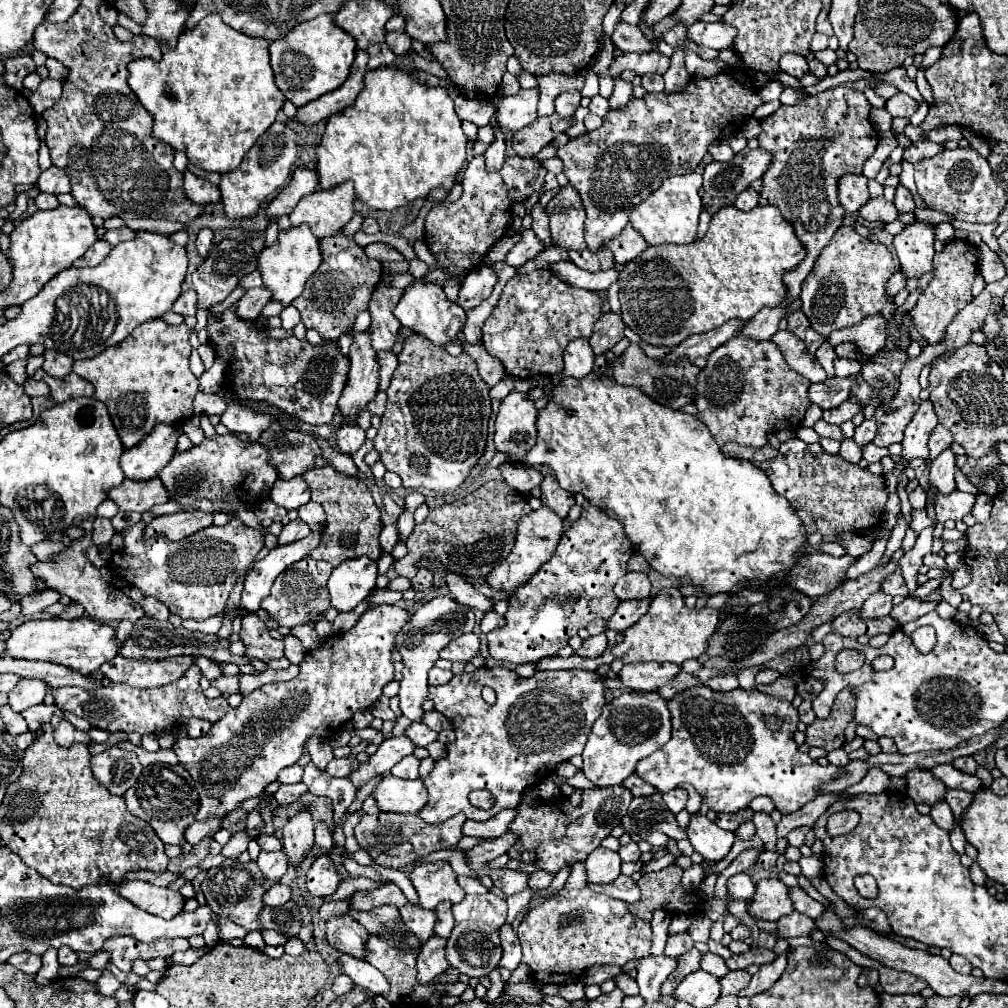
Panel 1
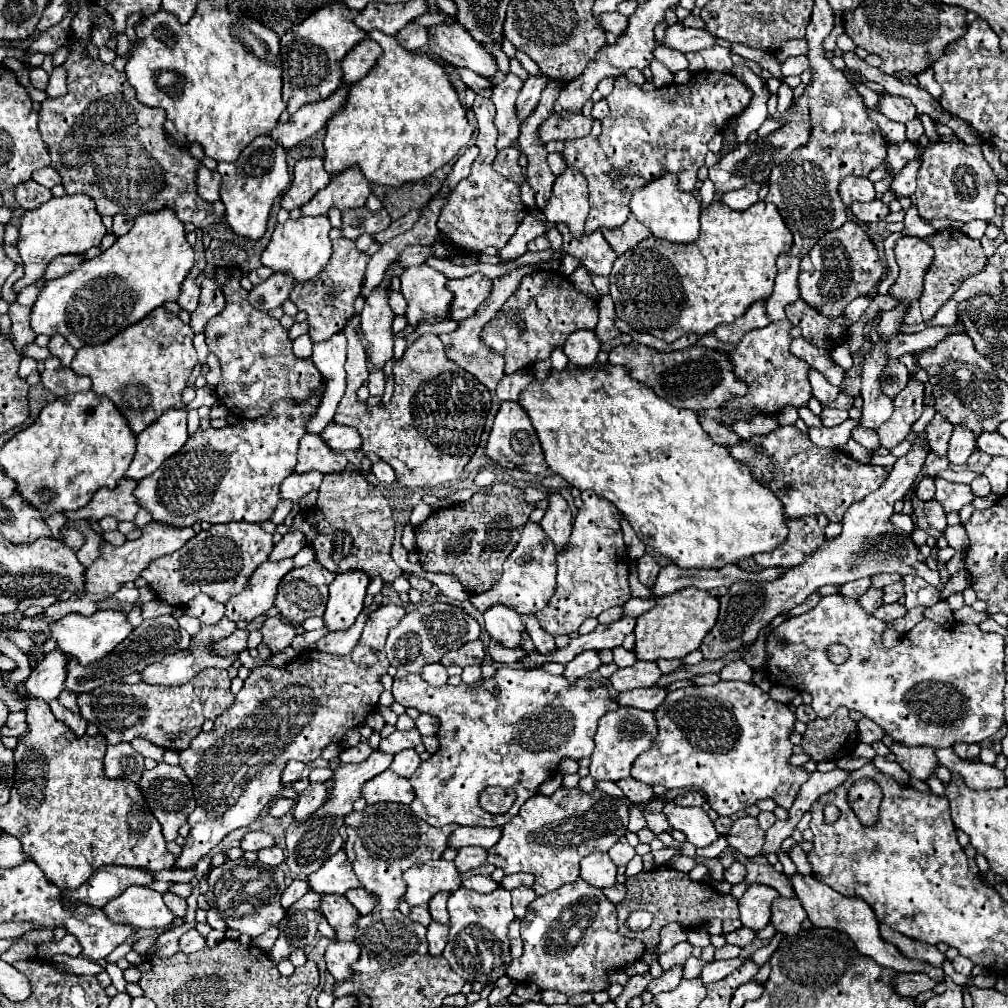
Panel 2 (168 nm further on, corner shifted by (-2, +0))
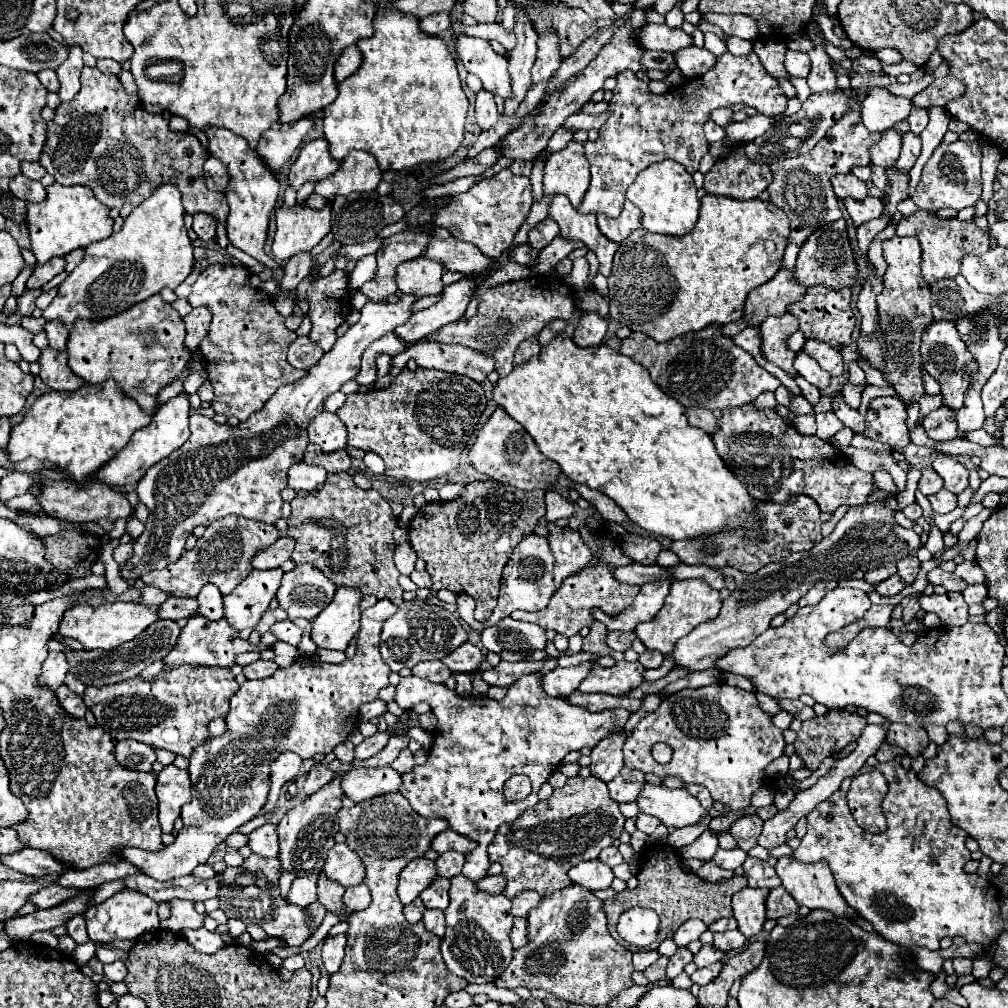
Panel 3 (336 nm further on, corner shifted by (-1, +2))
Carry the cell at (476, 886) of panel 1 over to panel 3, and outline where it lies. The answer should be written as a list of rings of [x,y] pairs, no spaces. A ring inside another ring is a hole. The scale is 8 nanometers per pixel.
[[[539,672],[521,676],[509,686],[503,700],[459,696],[445,684],[433,684],[417,676],[401,678],[397,684],[393,700],[403,710],[407,710],[407,704],[427,702],[439,720],[433,730],[433,748],[427,762],[401,776],[401,794],[419,816],[443,818],[449,822],[451,830],[479,842],[479,846],[469,852],[463,866],[463,876],[473,882],[489,876],[491,862],[487,858],[487,846],[497,828],[513,822],[527,808],[537,804],[541,784],[557,770],[565,754],[571,750],[593,748],[609,728],[617,728],[617,724],[629,720],[625,708],[591,712],[583,706],[569,704],[567,698],[547,696],[541,680],[543,674]],[[513,774],[525,774],[531,780],[533,792],[523,802],[505,802],[503,798],[503,784]]]

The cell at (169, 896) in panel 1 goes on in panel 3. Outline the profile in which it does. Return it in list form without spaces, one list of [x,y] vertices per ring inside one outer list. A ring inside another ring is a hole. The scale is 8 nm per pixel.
[[[121,890],[103,904],[97,904],[89,908],[89,912],[83,914],[87,920],[87,932],[93,942],[111,942],[111,940],[135,940],[147,932],[153,932],[159,928],[159,916],[157,916],[157,902],[149,896],[135,892],[135,890]]]

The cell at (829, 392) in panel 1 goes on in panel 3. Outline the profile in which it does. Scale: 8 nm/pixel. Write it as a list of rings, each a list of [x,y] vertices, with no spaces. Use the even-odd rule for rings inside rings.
[[[799,352],[799,354],[797,354],[797,362],[795,362],[793,366],[795,366],[795,370],[799,372],[799,376],[803,376],[803,378],[805,378],[807,382],[811,382],[815,388],[825,390],[825,388],[829,386],[829,380],[831,380],[829,372],[825,372],[823,368],[819,368],[819,364],[817,364],[813,358],[805,356],[805,352]]]

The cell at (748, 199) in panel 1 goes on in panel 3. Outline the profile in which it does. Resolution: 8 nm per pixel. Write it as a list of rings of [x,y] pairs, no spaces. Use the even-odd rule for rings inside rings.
[[[735,144],[729,156],[715,162],[705,174],[705,192],[711,196],[729,196],[735,200],[757,198],[771,182],[767,164],[753,164],[743,156],[743,144]]]

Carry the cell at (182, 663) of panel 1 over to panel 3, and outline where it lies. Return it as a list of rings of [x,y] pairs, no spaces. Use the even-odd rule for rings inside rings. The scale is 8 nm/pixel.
[[[193,616],[189,618],[187,626],[181,630],[181,636],[175,644],[175,648],[163,658],[163,670],[171,670],[173,666],[181,666],[181,664],[191,664],[191,666],[233,666],[235,658],[243,652],[256,651],[262,652],[270,648],[262,643],[253,645],[247,640],[239,638],[239,632],[233,630],[225,618],[217,620],[217,622],[209,622],[201,616]]]

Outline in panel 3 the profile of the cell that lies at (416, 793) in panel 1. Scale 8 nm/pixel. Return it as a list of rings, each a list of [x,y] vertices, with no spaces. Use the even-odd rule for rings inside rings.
[[[391,766],[351,768],[343,776],[343,792],[353,802],[363,802],[387,792],[399,792],[403,780]]]

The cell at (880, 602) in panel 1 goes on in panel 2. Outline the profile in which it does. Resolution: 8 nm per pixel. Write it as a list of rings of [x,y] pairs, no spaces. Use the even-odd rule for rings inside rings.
[[[894,582],[890,586],[884,588],[884,604],[892,604],[892,602],[898,602],[904,594],[904,582]]]

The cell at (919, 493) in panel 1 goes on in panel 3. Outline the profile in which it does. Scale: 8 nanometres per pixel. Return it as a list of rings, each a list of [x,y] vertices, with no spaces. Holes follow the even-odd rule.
[[[933,468],[923,470],[923,476],[919,480],[919,490],[925,496],[931,496],[931,494],[937,494],[941,488],[943,488],[943,480],[937,476],[937,472],[933,472]]]

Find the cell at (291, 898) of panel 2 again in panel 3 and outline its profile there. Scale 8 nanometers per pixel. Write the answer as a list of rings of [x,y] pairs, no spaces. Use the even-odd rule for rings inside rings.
[[[309,874],[309,876],[295,878],[291,884],[291,890],[287,894],[287,902],[305,908],[307,904],[311,904],[315,900],[317,900],[317,876]]]

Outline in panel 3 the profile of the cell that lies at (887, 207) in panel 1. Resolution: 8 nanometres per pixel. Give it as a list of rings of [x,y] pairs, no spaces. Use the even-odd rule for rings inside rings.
[[[867,196],[865,200],[853,200],[853,198],[847,198],[845,200],[845,208],[853,220],[855,226],[861,226],[873,218],[879,218],[885,210],[883,202],[879,198],[873,198],[873,196]]]

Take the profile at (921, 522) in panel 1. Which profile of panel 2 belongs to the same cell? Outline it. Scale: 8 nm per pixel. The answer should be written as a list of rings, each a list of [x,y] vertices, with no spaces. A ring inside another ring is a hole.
[[[928,500],[926,502],[926,520],[932,528],[944,530],[946,528],[946,512],[942,510],[942,504],[938,504],[936,500]]]

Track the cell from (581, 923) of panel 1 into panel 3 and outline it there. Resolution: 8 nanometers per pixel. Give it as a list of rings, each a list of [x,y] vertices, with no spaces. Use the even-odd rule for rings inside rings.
[[[571,884],[549,896],[543,896],[537,908],[527,916],[527,944],[513,952],[507,970],[495,980],[499,988],[525,986],[529,990],[543,988],[545,992],[573,1002],[605,1006],[617,992],[633,986],[631,982],[631,952],[617,944],[607,930],[607,914],[603,900],[581,884]]]

